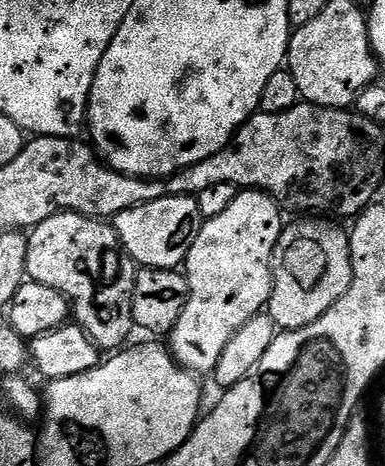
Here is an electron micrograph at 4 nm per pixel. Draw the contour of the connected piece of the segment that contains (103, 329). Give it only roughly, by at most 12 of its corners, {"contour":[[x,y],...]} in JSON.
{"contour":[[108,221],[32,227],[28,277],[102,352],[135,330],[139,267]]}

